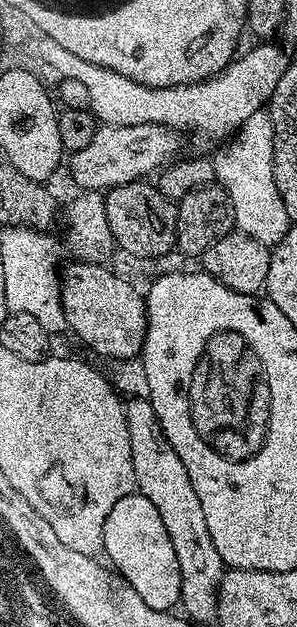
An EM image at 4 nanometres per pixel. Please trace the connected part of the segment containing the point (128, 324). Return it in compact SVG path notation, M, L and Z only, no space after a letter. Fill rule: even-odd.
M78 260L70 262L60 275L60 295L66 327L70 331L73 329L72 337L77 337L101 358L136 359L145 343L147 328L142 291L112 274L108 265Z

